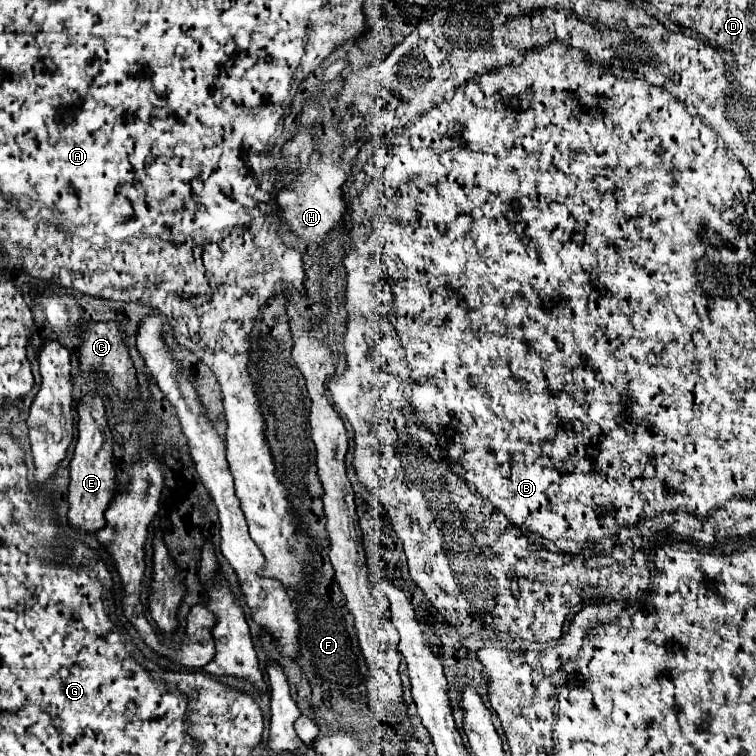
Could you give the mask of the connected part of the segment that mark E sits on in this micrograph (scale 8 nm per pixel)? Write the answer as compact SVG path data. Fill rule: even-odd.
M87 395L77 405L79 415L79 437L75 445L75 455L71 459L71 483L69 483L69 525L83 529L85 533L95 533L103 529L105 511L109 507L113 489L115 489L115 467L113 467L113 435L107 425L107 413L103 399L97 395Z

